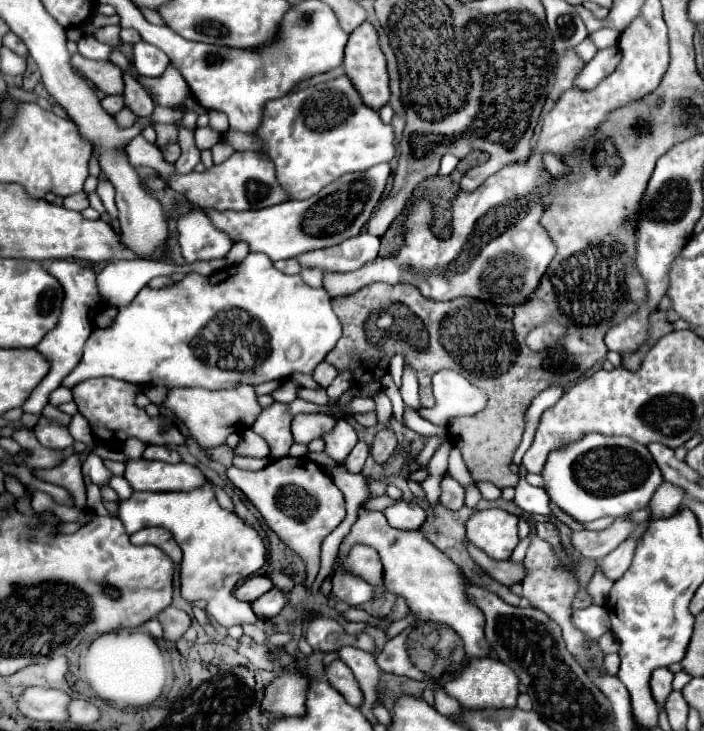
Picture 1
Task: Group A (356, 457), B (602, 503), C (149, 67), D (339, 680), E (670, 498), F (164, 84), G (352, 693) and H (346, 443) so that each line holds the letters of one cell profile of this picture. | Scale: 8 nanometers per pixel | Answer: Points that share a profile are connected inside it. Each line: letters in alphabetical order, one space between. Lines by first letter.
A
B
C
D G
E
F
H

